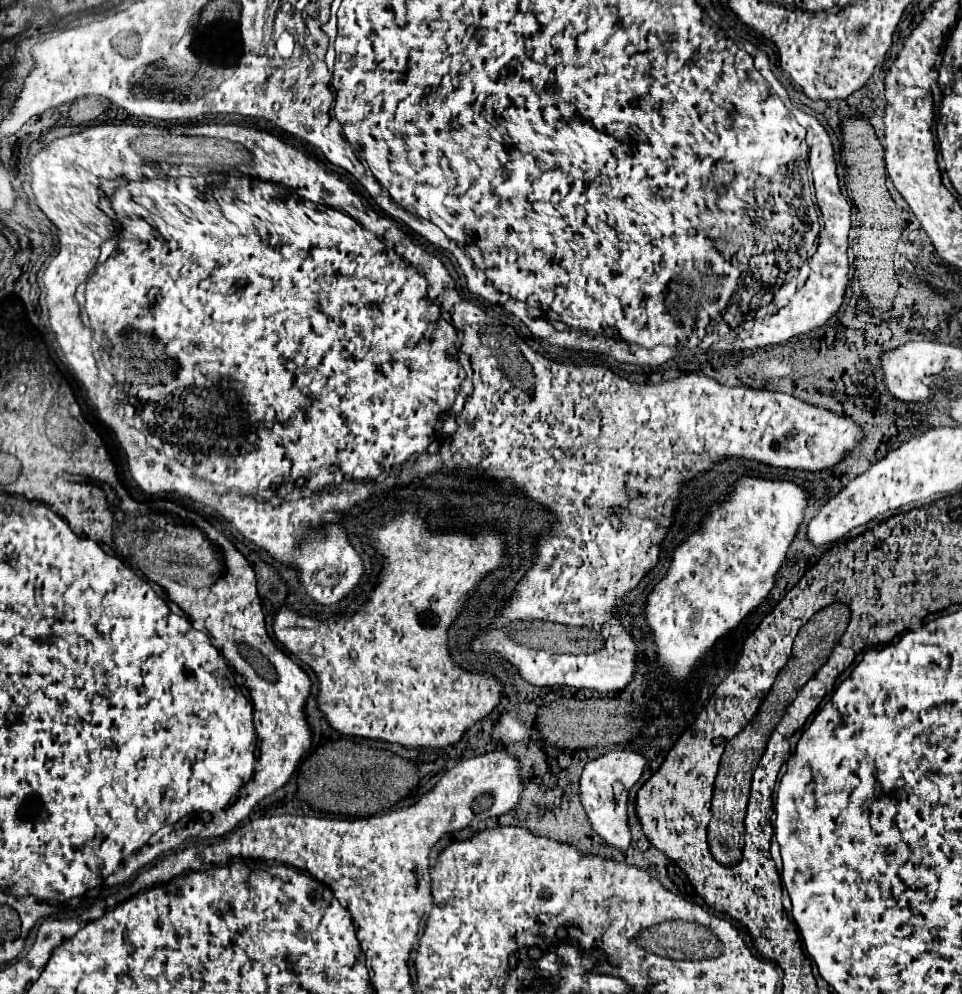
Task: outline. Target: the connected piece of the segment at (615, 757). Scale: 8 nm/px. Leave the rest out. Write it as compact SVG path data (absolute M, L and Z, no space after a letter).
M615 750L609 752L593 762L589 762L581 774L581 802L587 810L589 822L593 830L611 846L627 850L631 842L631 830L629 830L629 816L627 816L627 804L629 804L629 790L635 786L635 782L641 778L645 770L645 756L631 750Z

